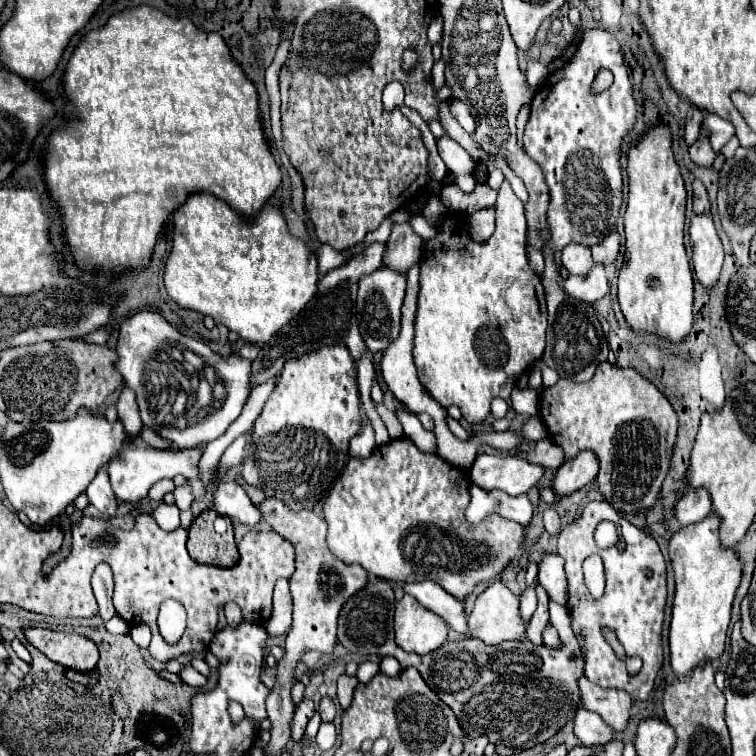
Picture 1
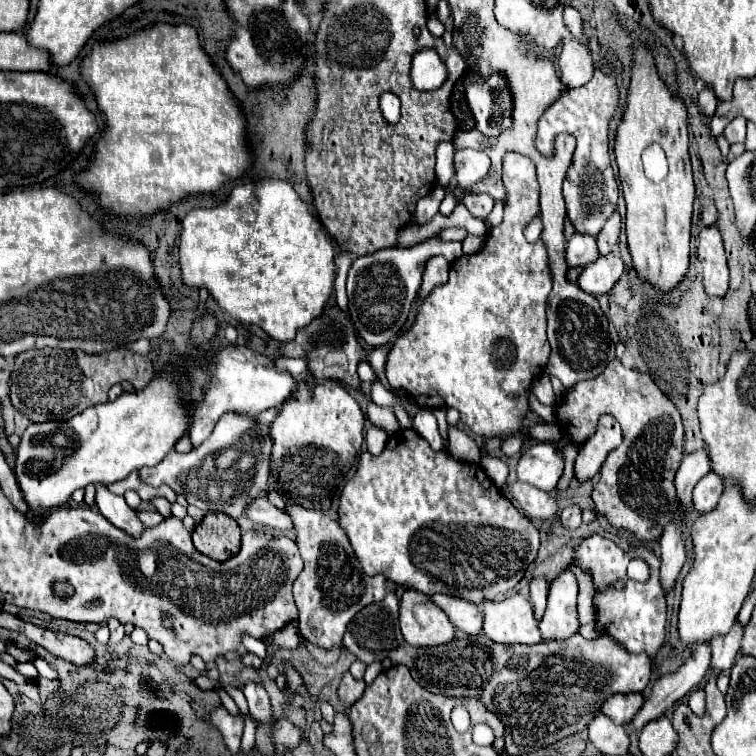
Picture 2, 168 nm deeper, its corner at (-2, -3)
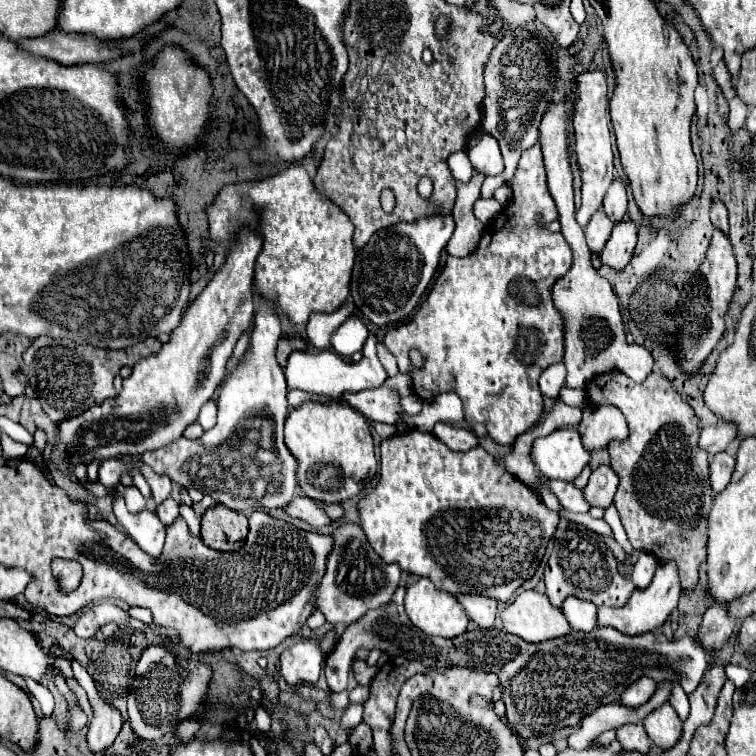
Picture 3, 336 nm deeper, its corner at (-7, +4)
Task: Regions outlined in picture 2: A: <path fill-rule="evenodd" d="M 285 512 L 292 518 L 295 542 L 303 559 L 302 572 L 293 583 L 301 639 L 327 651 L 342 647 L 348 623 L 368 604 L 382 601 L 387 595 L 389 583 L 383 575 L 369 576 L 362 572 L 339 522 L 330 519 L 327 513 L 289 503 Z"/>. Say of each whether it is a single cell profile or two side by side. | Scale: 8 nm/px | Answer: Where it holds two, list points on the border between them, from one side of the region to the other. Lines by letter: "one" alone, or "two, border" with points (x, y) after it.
A: one

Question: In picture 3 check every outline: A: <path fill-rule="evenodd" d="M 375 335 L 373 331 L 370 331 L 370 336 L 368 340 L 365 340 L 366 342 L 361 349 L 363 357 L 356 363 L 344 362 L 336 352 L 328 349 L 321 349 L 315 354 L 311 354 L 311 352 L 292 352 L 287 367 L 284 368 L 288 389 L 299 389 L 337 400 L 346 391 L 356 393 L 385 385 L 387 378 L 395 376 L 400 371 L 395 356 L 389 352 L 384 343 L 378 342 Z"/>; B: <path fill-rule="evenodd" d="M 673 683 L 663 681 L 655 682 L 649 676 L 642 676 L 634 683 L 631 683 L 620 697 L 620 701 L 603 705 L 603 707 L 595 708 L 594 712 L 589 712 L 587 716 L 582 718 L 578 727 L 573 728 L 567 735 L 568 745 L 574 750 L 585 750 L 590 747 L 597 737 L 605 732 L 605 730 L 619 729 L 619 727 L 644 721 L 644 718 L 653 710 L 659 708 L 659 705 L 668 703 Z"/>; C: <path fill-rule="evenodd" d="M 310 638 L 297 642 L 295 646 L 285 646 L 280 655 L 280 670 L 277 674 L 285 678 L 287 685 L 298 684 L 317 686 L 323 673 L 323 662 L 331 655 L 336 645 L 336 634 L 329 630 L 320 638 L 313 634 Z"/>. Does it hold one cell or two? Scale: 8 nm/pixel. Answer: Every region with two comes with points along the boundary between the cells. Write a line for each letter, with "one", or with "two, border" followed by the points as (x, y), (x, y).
A: two, border (377, 341), (375, 343), (375, 350), (378, 360), (390, 376)
B: two, border (658, 683), (654, 694), (638, 706), (628, 706), (619, 702)
C: one

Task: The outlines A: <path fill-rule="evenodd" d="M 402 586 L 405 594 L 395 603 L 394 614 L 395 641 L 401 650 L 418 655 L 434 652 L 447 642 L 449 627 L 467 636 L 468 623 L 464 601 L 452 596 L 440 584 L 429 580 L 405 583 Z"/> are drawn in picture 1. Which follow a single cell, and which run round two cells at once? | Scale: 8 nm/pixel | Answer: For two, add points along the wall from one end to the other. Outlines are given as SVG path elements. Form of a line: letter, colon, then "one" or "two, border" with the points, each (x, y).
A: two, border (405, 593), (409, 593), (420, 603), (437, 613), (449, 626)

